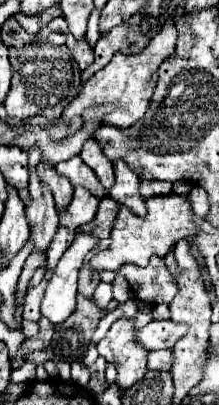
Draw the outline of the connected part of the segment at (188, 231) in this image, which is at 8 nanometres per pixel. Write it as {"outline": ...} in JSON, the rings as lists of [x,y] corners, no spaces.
{"outline":[[[164,195],[164,197],[150,197],[146,199],[148,205],[148,215],[146,217],[138,217],[134,215],[128,207],[122,207],[116,221],[114,221],[114,229],[112,229],[112,245],[104,251],[98,251],[92,259],[90,265],[94,271],[118,271],[124,263],[134,263],[140,267],[146,267],[148,259],[152,255],[158,257],[166,257],[168,251],[172,251],[172,247],[184,239],[184,237],[194,237],[198,233],[198,227],[194,223],[194,213],[192,213],[192,203],[188,195]]]}

